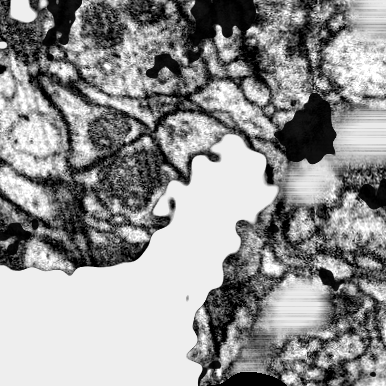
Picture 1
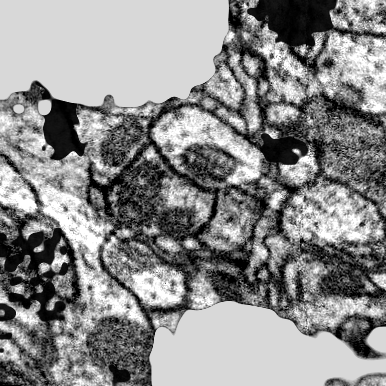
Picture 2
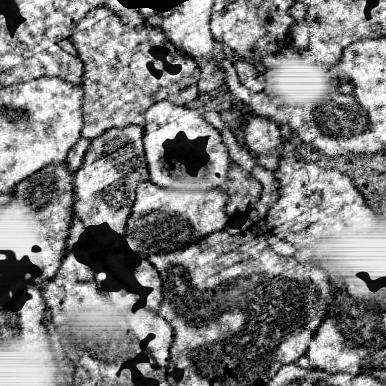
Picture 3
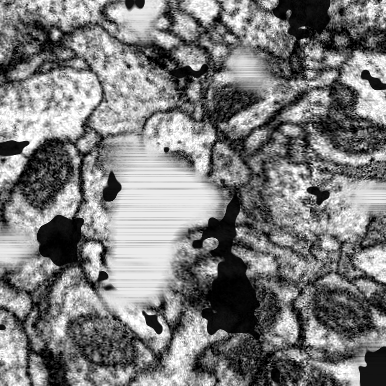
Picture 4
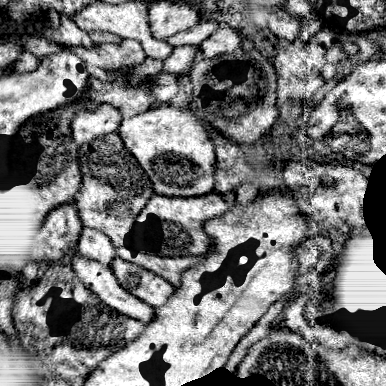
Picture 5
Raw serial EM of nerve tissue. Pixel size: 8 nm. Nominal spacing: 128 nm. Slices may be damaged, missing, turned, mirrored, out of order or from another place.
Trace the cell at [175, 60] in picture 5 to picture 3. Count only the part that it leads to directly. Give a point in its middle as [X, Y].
[212, 78]

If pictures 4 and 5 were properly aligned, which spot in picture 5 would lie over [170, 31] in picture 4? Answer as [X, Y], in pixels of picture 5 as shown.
[164, 34]

